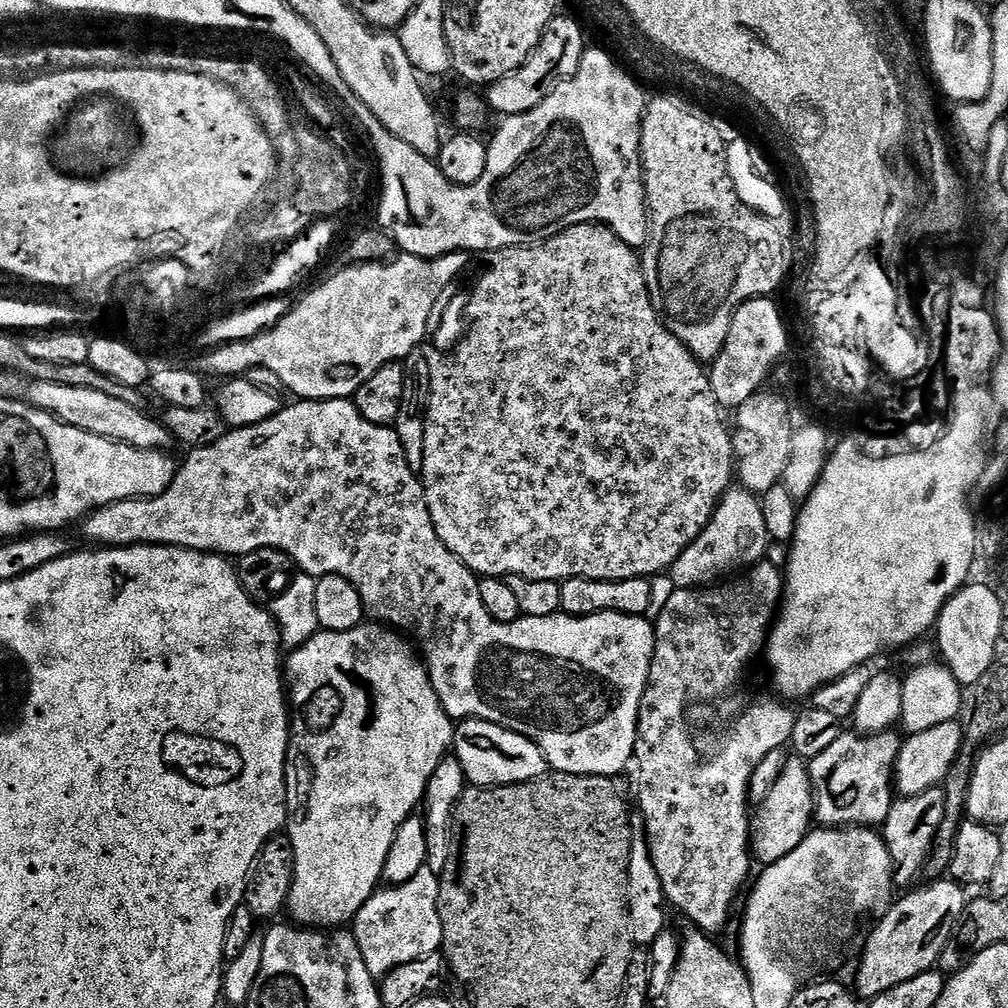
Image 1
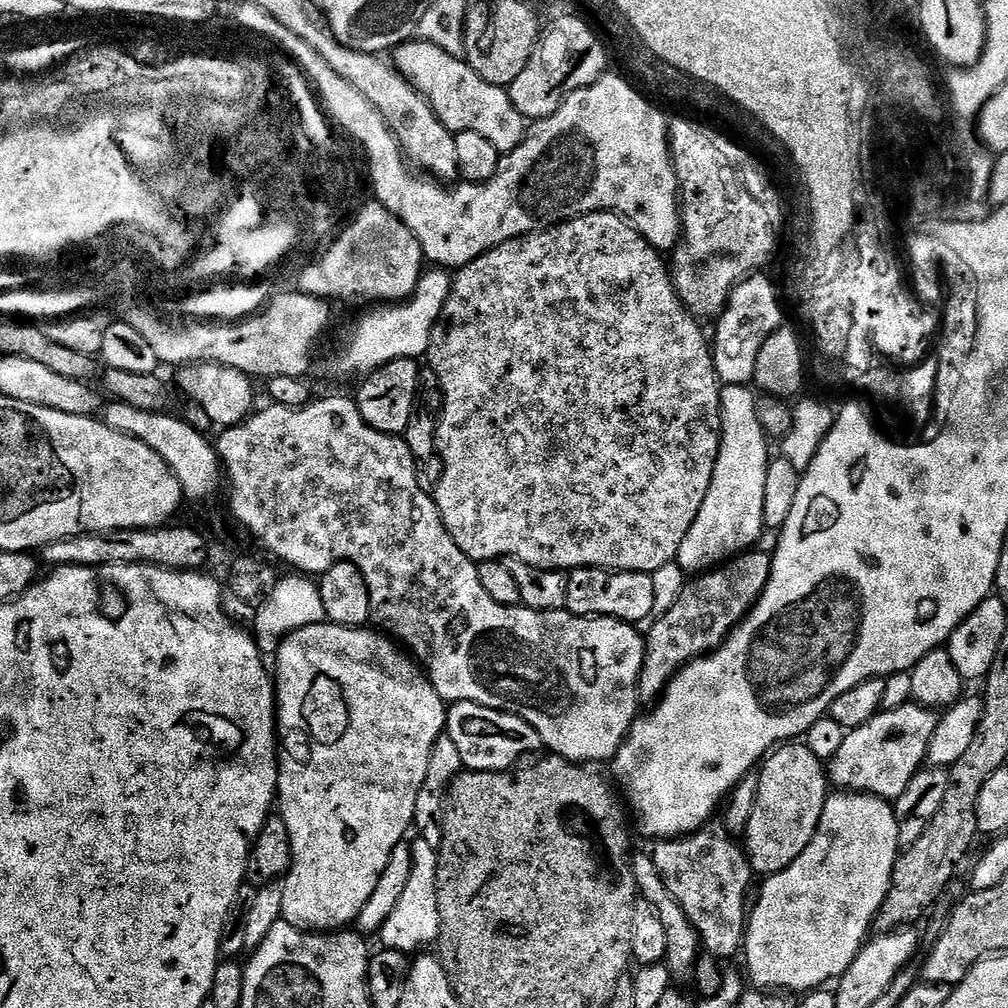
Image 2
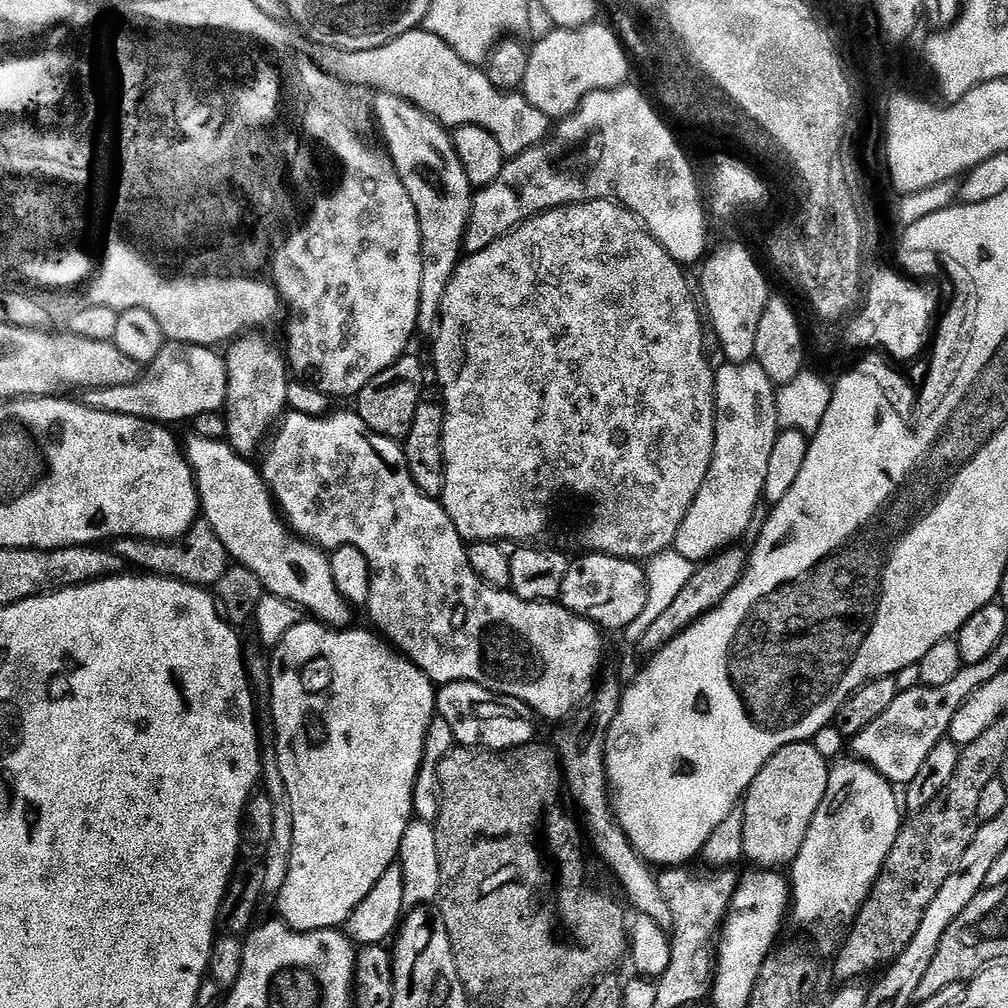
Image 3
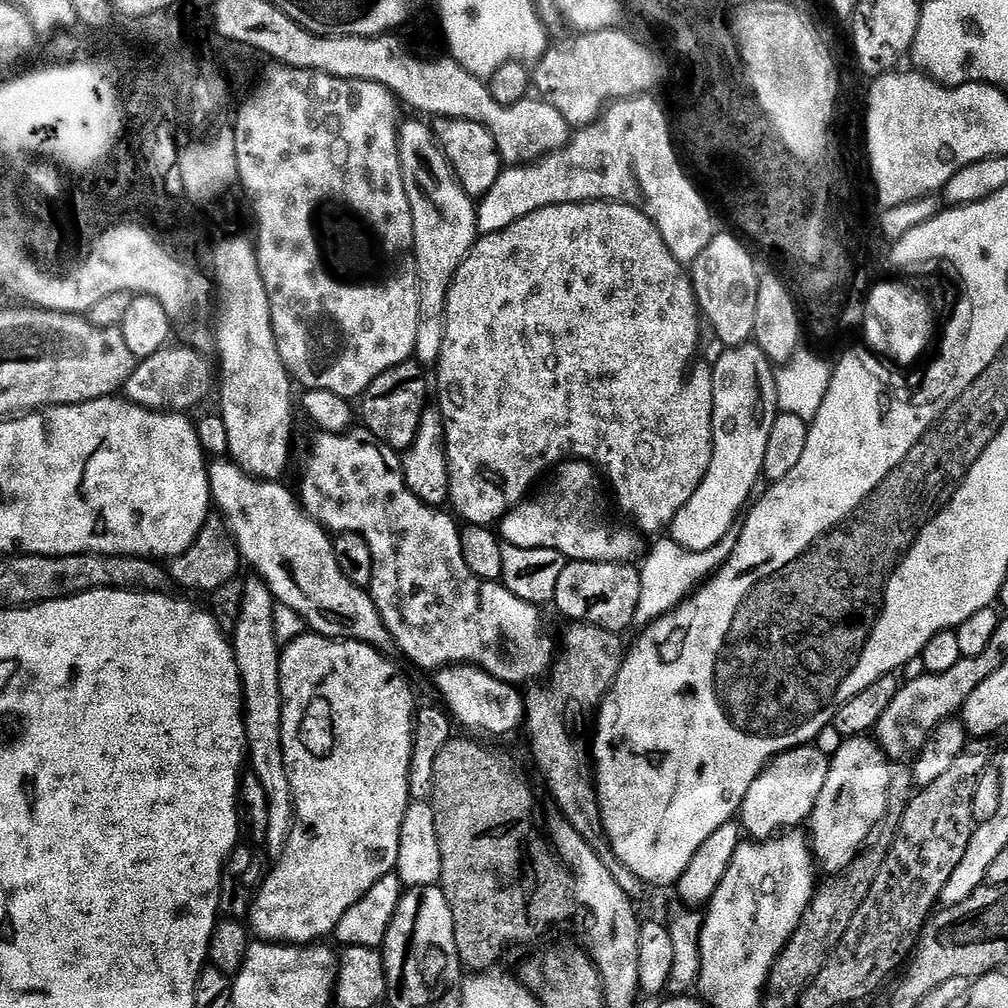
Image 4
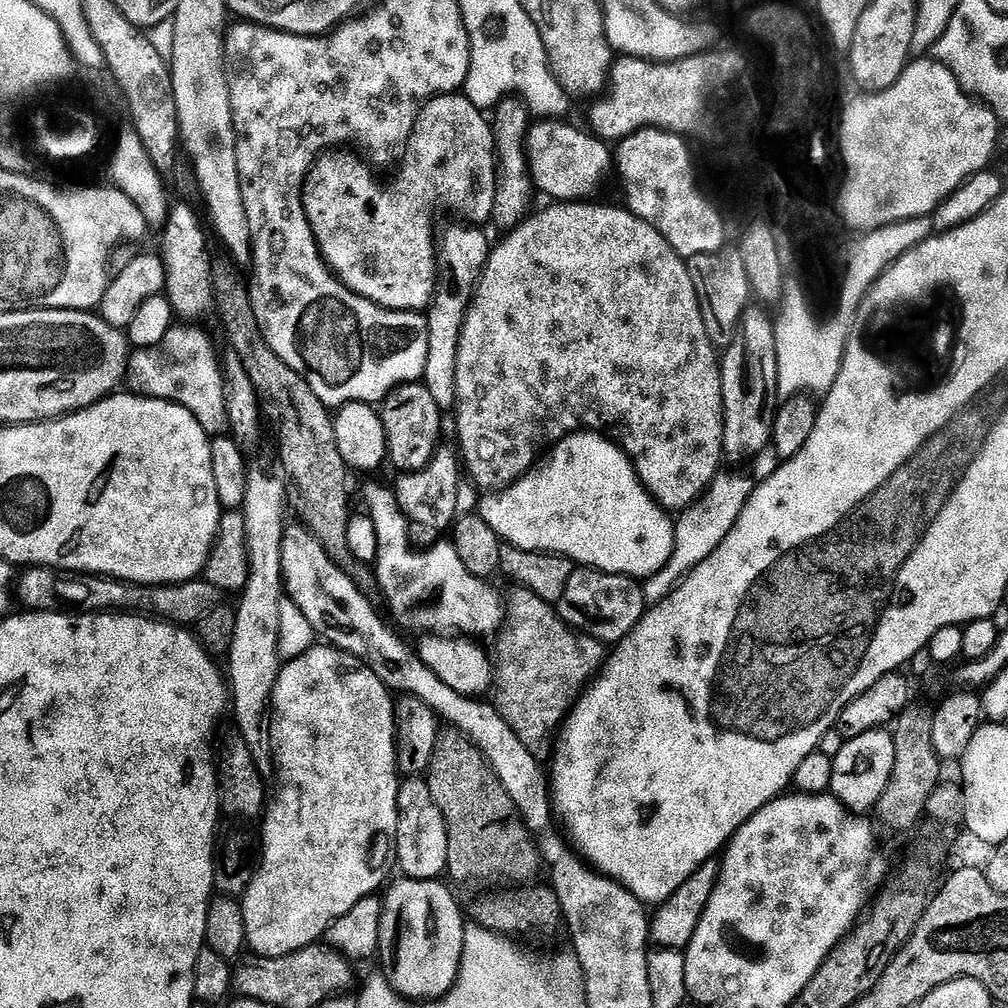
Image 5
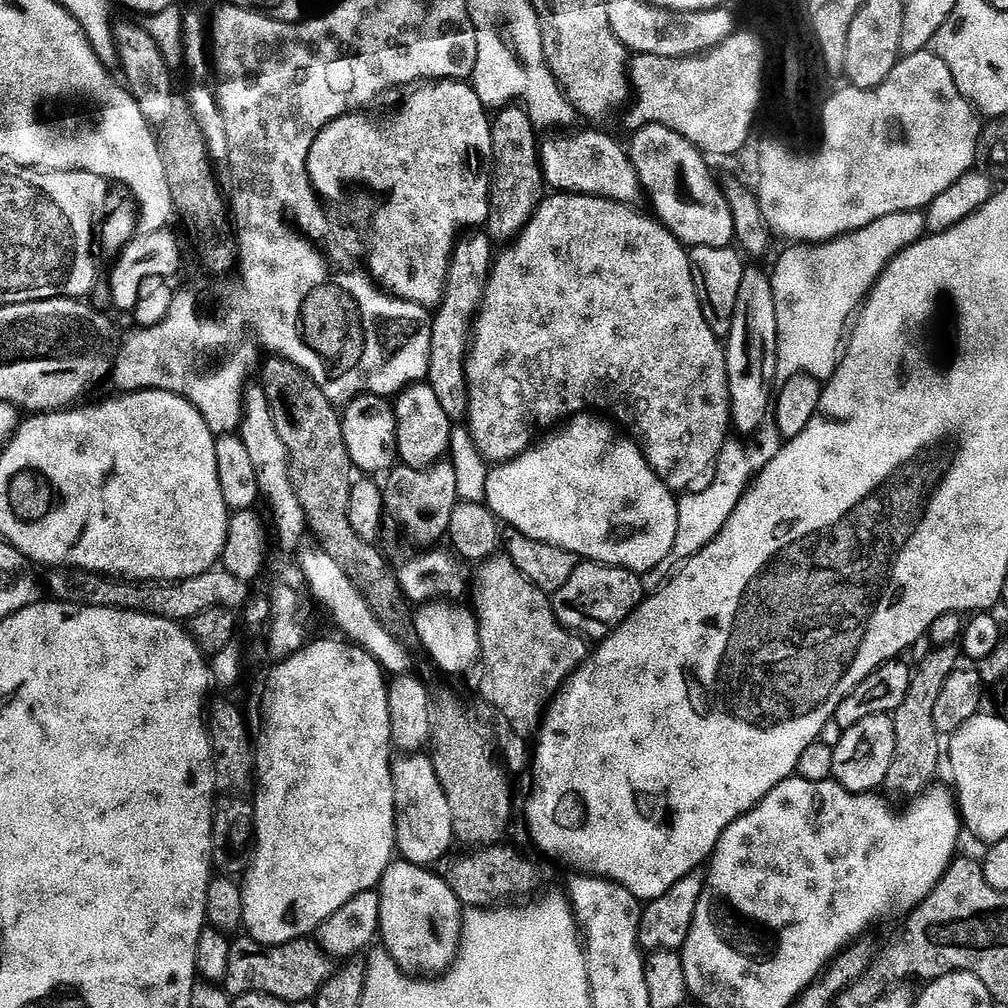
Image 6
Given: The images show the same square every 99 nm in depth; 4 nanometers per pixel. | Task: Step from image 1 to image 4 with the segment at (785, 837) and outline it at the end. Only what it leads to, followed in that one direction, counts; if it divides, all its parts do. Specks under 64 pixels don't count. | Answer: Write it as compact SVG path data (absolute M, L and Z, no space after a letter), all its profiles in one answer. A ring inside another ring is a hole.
M800 745L792 748L790 751L783 752L782 755L771 761L760 776L751 784L747 791L746 798L743 799L743 805L740 807L738 818L743 831L751 839L771 839L778 831L797 827L802 820L807 821L816 808L818 795L826 784L826 777L829 774L831 759L822 754L815 745Z

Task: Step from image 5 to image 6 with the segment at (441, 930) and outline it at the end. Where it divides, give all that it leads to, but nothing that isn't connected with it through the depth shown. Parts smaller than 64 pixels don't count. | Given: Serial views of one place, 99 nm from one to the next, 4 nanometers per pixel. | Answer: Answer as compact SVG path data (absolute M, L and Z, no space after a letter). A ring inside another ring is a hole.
M403 858L393 859L392 863L388 865L388 869L384 871L384 876L379 882L378 891L380 894L380 930L378 933L379 939L382 941L383 947L386 949L389 956L405 970L412 970L414 968L415 973L418 974L438 974L441 973L448 965L451 965L455 960L457 951L460 946L460 930L462 927L462 905L458 897L455 896L453 890L447 885L443 875L437 874L434 871L429 870L427 867L412 864L408 860Z

